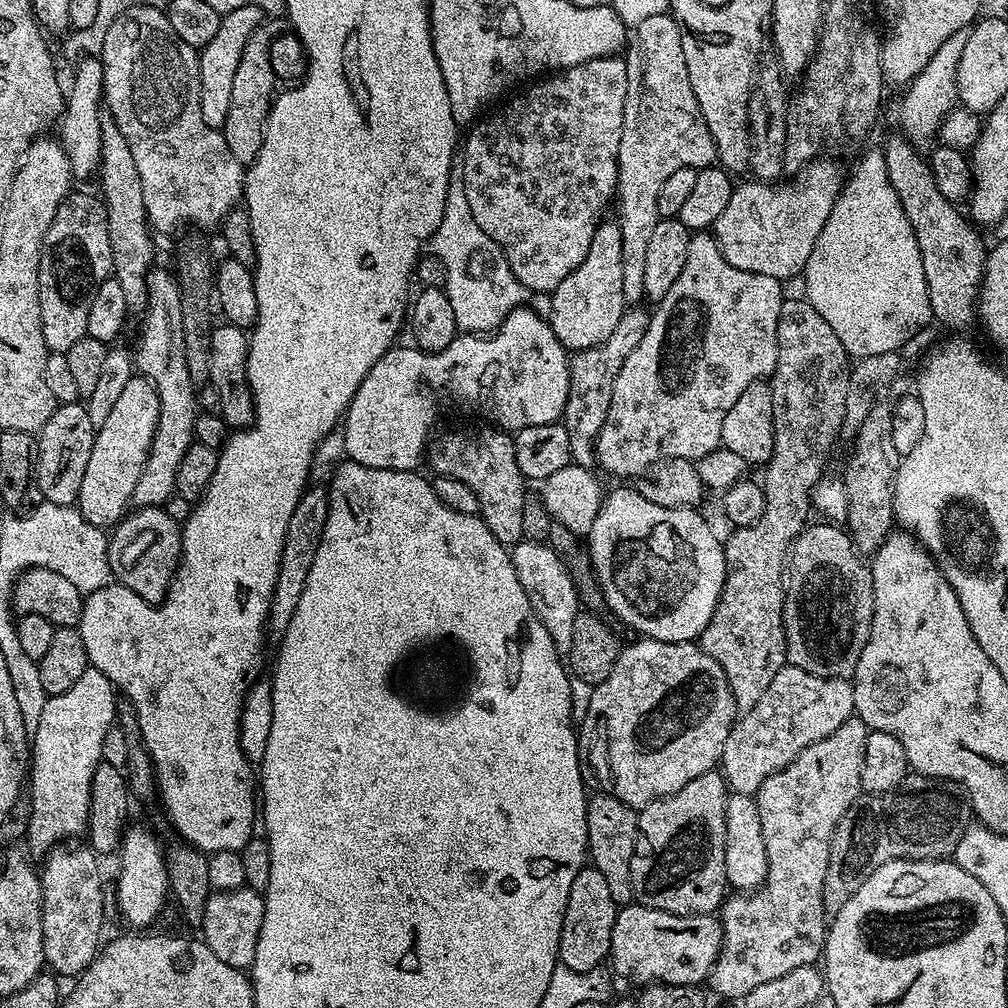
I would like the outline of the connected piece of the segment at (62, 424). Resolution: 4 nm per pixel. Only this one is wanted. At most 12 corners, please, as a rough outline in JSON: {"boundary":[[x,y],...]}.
{"boundary":[[62,404],[34,440],[36,491],[75,505],[96,427]]}

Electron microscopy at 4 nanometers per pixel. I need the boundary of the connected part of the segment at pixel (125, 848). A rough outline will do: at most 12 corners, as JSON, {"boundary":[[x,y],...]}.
{"boundary":[[129,827],[116,904],[144,930],[169,895],[165,849]]}

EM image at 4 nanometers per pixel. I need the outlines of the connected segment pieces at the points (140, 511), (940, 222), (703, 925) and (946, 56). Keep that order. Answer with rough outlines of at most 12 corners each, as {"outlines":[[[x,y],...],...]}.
{"outlines":[[[162,506],[129,511],[108,536],[115,583],[164,602],[182,526]],[[907,143],[882,148],[932,315],[974,320],[986,244]],[[625,904],[611,971],[700,986],[724,941],[715,915]],[[969,29],[950,35],[904,96],[904,136],[929,147],[957,107]]]}

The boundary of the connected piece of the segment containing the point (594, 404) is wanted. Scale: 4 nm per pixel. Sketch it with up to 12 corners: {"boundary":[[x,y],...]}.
{"boundary":[[629,307],[602,342],[568,357],[562,422],[591,465],[614,382],[650,326]]}

